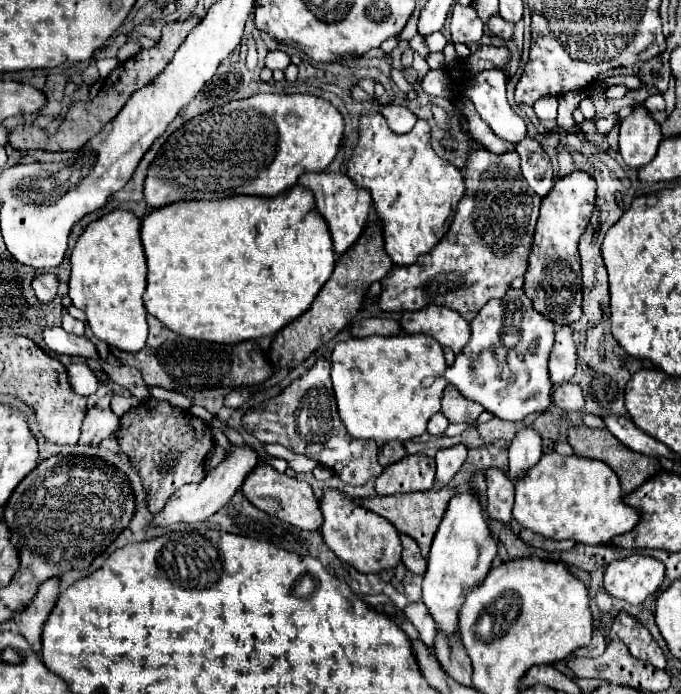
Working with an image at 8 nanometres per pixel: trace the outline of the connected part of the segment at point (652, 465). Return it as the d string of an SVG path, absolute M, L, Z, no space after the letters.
M578 426L568 430L568 444L574 448L576 456L584 456L584 458L596 458L606 462L620 478L622 484L622 492L630 494L634 492L638 486L642 486L650 476L654 476L662 466L656 458L652 456L642 456L630 448L626 448L624 444L620 444L618 438L614 438L610 432L606 432L606 428L598 430L598 428L588 428L588 426Z

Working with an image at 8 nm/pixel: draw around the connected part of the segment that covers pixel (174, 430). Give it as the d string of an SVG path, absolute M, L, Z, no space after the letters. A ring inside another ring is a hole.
M156 398L144 400L120 418L116 440L122 452L130 456L132 466L144 480L150 512L162 512L166 502L178 488L190 482L198 482L206 476L206 460L214 450L214 436L208 426L204 426L198 434L196 428L190 424L192 418L194 416L190 412Z

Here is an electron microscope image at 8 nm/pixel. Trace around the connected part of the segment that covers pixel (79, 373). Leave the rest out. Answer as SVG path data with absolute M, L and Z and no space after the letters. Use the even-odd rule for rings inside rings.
M70 364L68 378L70 378L72 388L82 396L90 396L98 388L98 378L86 364Z

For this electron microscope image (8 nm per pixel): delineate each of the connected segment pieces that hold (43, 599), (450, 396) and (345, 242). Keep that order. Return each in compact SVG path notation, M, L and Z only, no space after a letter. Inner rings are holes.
M50 578L46 580L36 598L32 600L32 604L28 608L24 608L22 612L14 614L12 622L16 624L18 628L18 634L22 634L28 644L32 646L32 650L36 654L40 654L40 634L42 634L42 626L48 618L48 614L52 612L54 604L56 604L56 598L58 598L58 578Z
M448 384L442 396L442 414L452 424L474 424L476 418L484 412L484 408L478 402L462 398L462 394Z
M306 172L298 178L298 184L314 192L316 206L328 222L328 228L330 228L330 234L332 234L332 240L334 240L334 250L336 250L336 254L344 254L358 240L358 236L360 236L360 232L366 224L370 204L372 204L370 192L366 192L366 188L360 188L344 172L318 172L318 174Z

